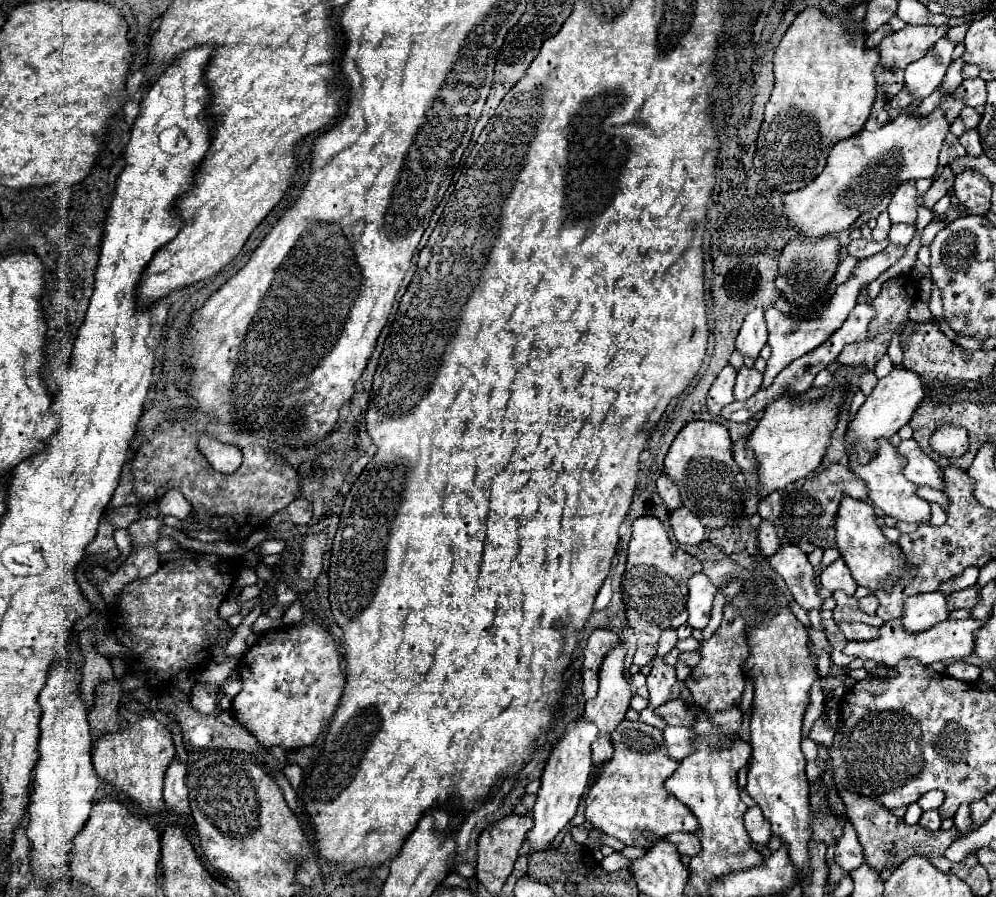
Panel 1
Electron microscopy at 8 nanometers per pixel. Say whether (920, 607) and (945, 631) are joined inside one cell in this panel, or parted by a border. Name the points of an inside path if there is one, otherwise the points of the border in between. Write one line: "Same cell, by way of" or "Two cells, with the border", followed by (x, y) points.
Two cells, with the border (901, 619), (901, 625), (905, 633), (908, 634), (924, 633), (924, 630), (928, 630), (928, 628), (932, 628), (932, 626), (948, 619)

